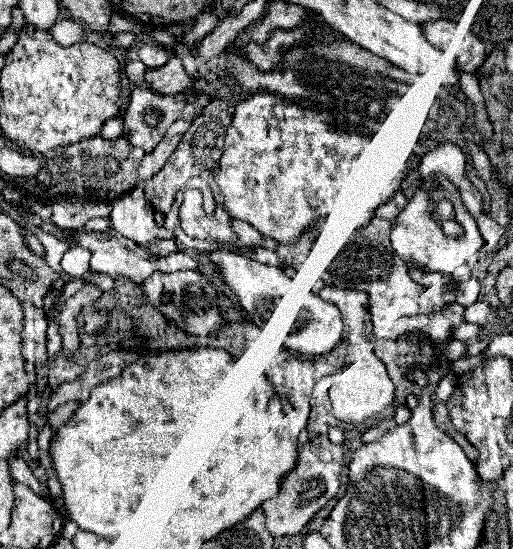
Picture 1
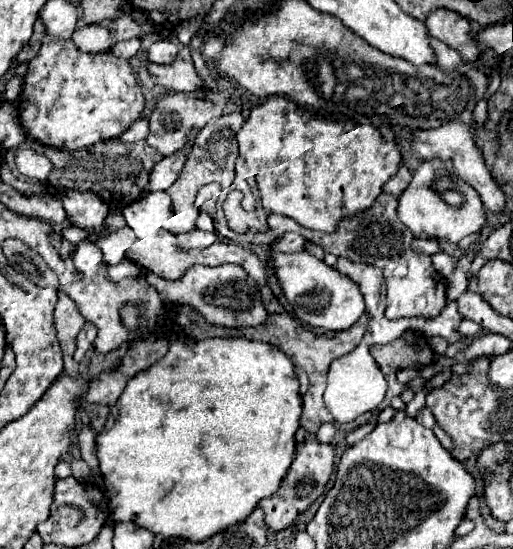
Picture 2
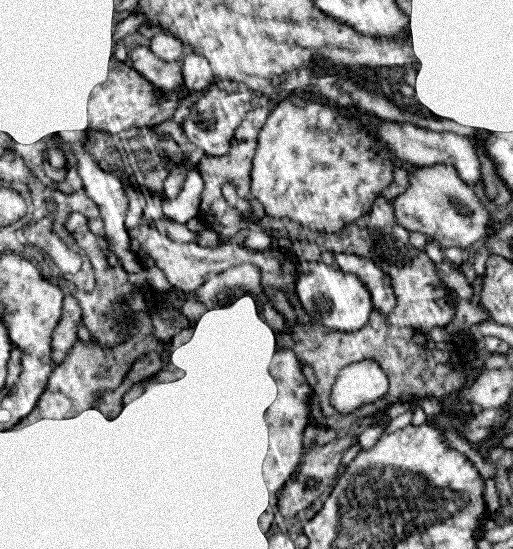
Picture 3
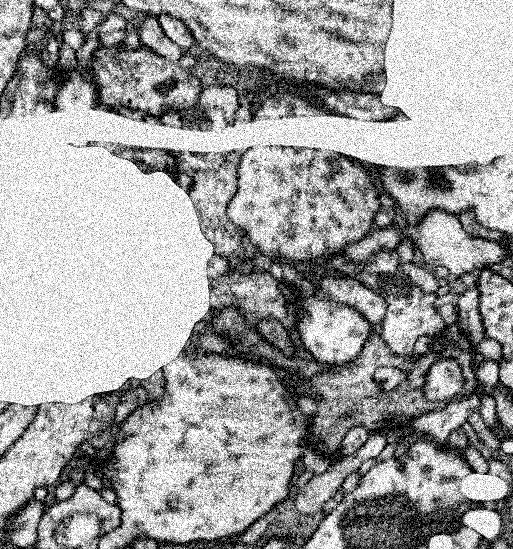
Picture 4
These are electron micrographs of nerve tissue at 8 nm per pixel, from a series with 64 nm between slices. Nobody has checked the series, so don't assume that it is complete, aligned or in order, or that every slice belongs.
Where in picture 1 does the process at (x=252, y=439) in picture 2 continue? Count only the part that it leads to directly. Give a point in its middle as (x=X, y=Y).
(x=155, y=457)

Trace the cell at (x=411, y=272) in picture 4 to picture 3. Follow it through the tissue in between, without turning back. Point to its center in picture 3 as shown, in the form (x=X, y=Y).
(x=450, y=276)

